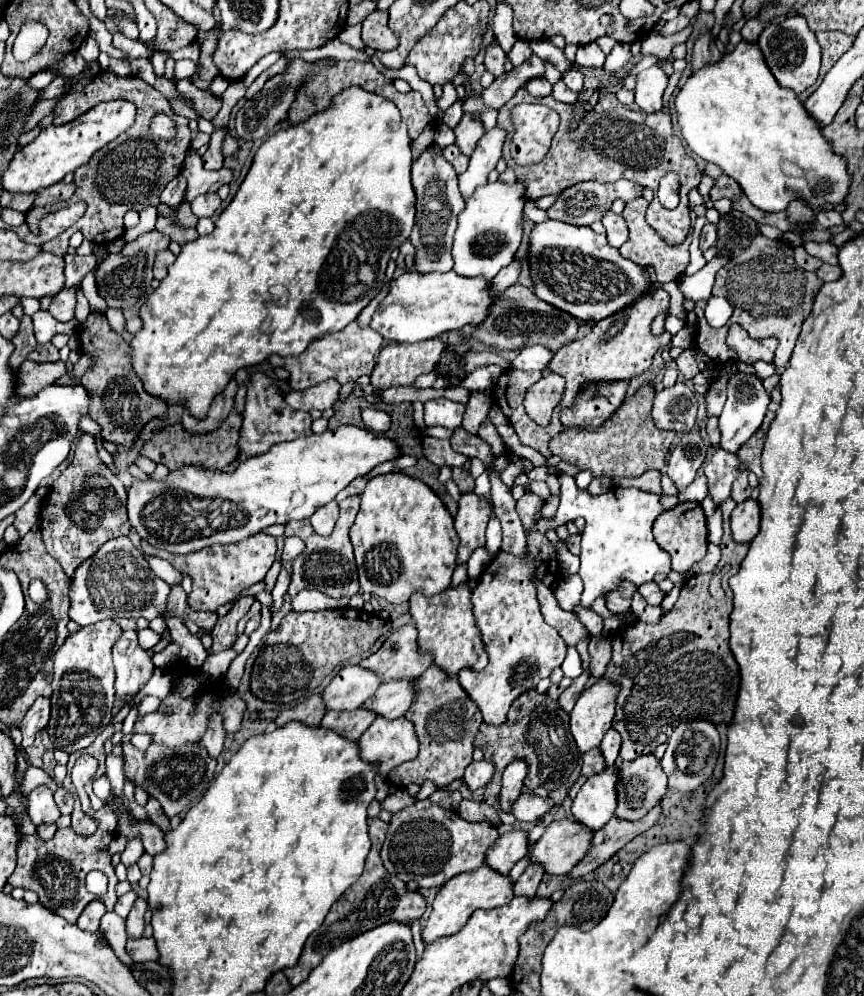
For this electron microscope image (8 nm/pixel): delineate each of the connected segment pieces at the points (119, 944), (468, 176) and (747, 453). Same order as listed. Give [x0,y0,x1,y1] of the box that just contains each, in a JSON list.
[[99,911,133,967],[459,127,505,197],[737,411,775,477]]

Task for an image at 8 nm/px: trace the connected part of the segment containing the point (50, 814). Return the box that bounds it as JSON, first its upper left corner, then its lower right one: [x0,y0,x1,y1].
[27,787,61,825]

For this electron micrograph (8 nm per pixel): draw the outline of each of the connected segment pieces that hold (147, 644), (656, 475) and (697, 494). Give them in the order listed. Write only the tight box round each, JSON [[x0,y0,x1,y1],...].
[[139,627,161,651],[615,471,661,495],[679,473,709,503]]

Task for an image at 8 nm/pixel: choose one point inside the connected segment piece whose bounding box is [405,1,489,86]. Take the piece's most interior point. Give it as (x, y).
(438, 56)

